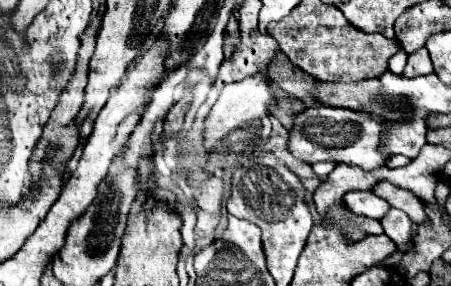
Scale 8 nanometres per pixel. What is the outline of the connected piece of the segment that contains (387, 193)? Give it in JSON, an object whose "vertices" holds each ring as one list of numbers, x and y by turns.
{"vertices":[[377,183,373,187,373,193,379,195,381,199,385,199,391,207,405,211,411,217,413,223,417,223,417,225,429,223,429,217,425,213,425,205,423,205,423,201,415,193,405,191,401,187,395,187,391,183]]}

